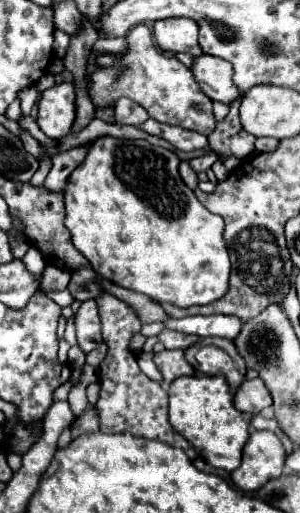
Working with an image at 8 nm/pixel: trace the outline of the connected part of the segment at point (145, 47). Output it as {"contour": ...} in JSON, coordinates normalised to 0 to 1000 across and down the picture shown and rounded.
{"contour":[[[450,51],[423,66],[423,97],[403,105],[403,117],[377,133],[323,133],[303,144],[297,187],[317,211],[370,211],[397,191],[437,191],[470,203],[497,226],[543,242],[603,246],[670,261],[703,261],[717,253],[710,203],[690,183],[663,175],[663,164],[643,156],[643,144],[590,113],[530,105],[510,86],[510,66],[490,51]]]}

